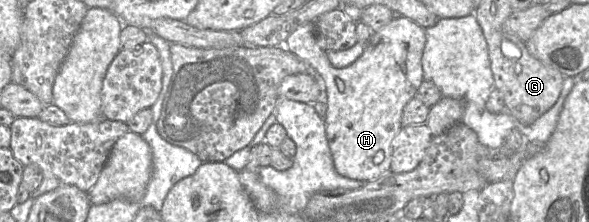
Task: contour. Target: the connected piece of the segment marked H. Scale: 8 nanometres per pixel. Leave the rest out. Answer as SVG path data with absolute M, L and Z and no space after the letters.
M395 16L387 25L373 32L362 55L351 65L336 68L317 42L314 22L307 22L294 30L283 46L308 63L322 77L327 93L325 115L326 137L335 170L343 177L370 182L390 172L391 142L402 128L401 118L405 105L416 95L422 84L422 55L426 44L425 29L404 16Z

